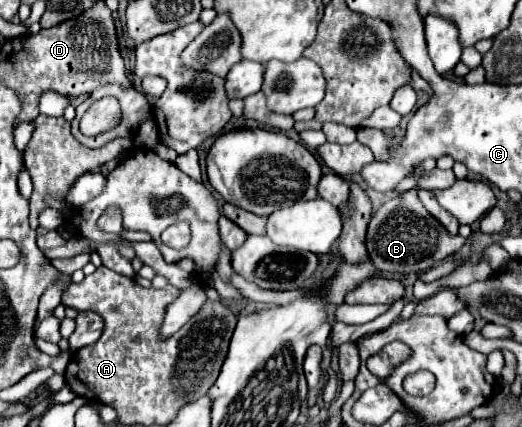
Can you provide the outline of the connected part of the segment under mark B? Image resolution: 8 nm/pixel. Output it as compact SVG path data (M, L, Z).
M416 190L404 192L400 198L394 198L382 204L368 226L366 248L370 254L372 264L382 272L398 272L398 274L412 274L422 272L428 268L438 266L448 256L456 254L466 240L458 234L452 238L422 206Z

